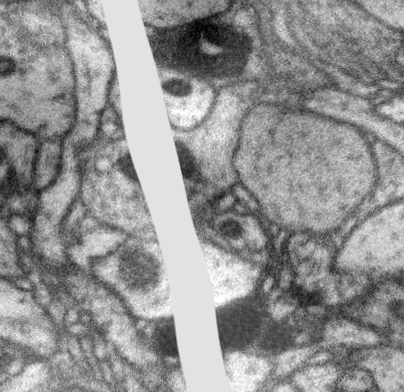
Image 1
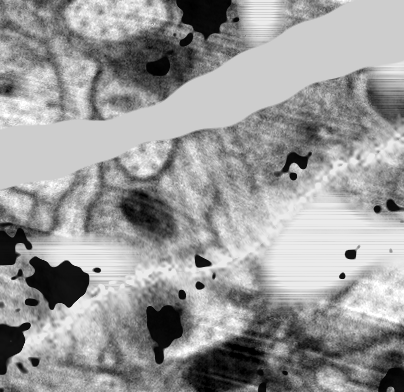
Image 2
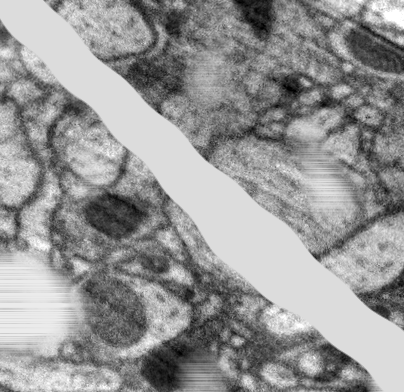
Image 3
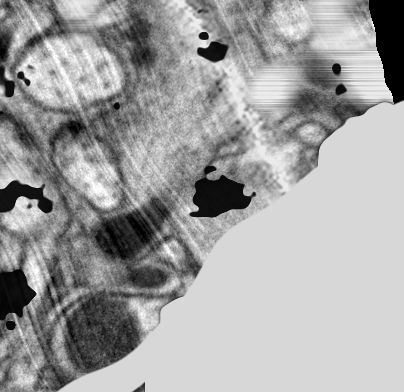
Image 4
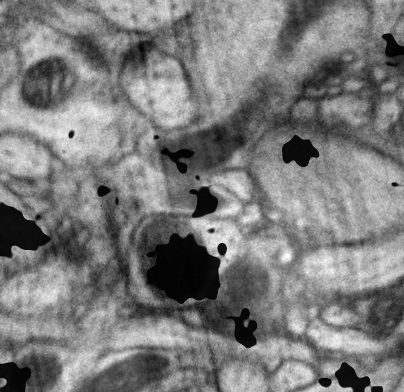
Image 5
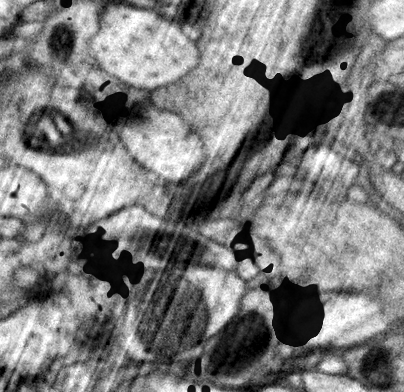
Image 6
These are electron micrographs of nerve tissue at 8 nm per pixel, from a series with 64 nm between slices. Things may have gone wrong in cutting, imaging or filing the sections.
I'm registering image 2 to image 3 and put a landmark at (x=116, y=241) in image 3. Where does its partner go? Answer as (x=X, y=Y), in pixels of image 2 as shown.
(x=155, y=246)

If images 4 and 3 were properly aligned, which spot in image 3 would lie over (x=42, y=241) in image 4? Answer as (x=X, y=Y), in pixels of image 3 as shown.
(x=35, y=215)

